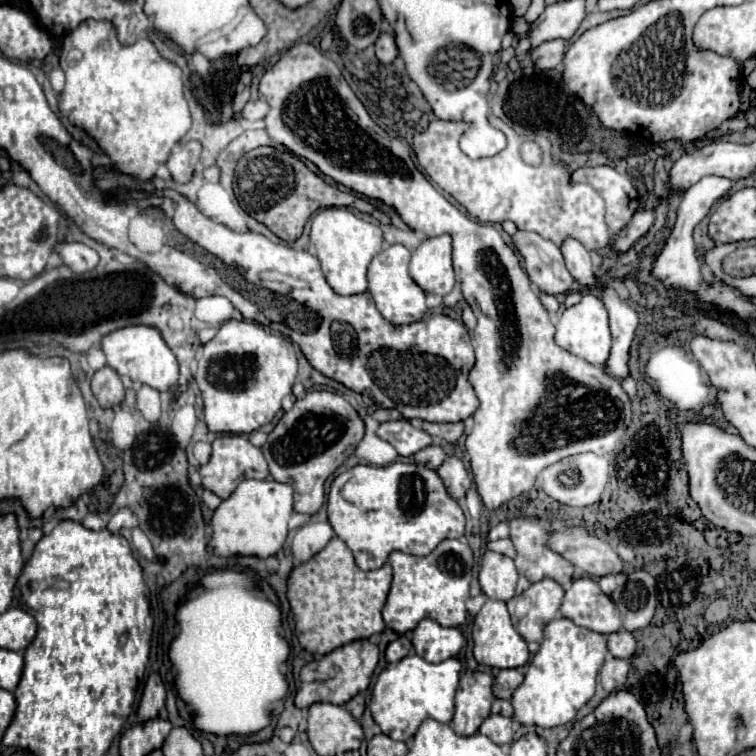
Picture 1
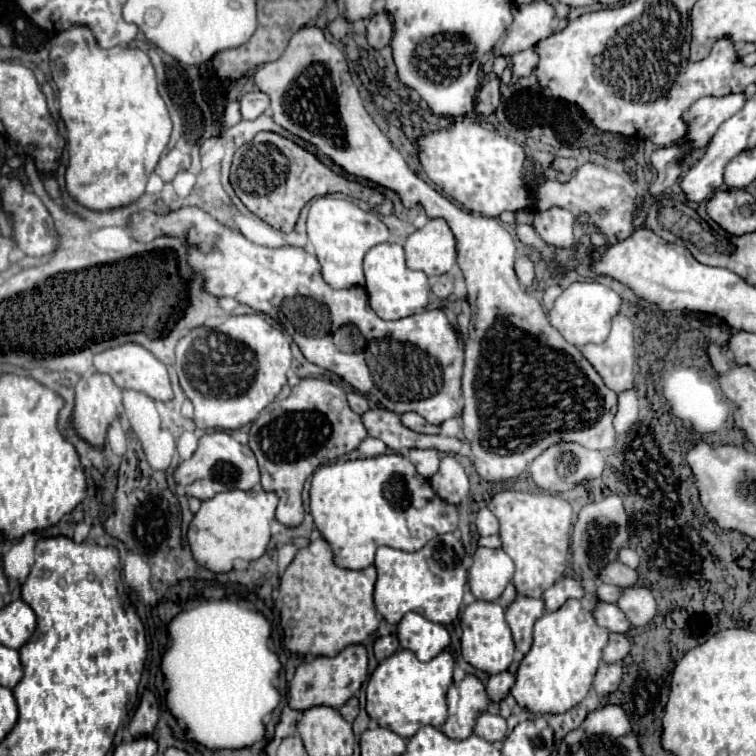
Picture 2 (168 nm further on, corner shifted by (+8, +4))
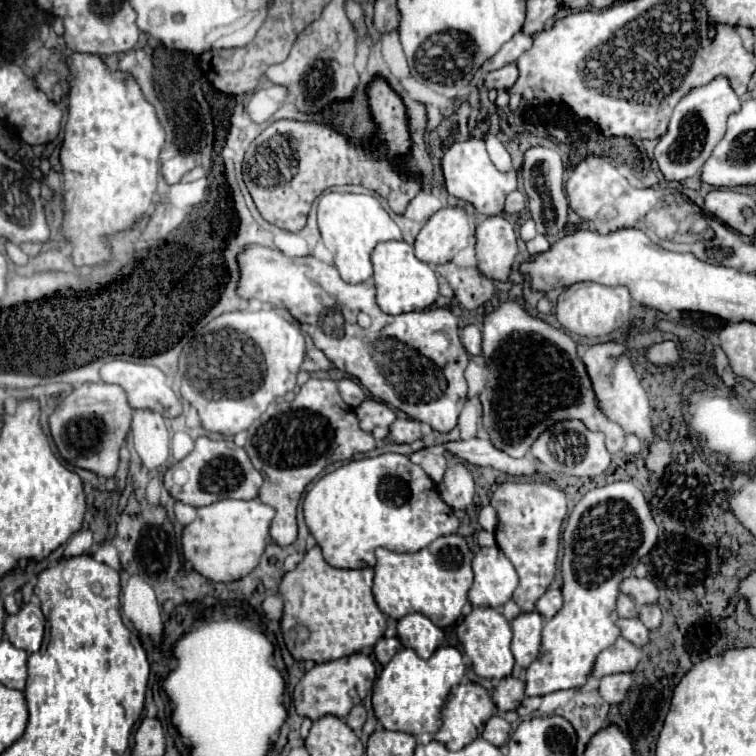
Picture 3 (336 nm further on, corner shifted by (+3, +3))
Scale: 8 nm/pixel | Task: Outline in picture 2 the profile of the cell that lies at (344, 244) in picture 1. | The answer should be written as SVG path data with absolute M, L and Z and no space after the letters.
M324 195L310 201L308 239L316 249L316 257L322 265L324 281L334 289L346 289L346 287L364 285L362 259L370 247L388 241L390 231L376 213L362 211L352 201Z

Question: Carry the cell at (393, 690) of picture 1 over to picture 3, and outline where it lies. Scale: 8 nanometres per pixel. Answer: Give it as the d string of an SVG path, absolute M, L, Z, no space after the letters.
M441 646L429 660L419 658L413 650L399 650L393 660L379 674L373 688L373 710L377 720L387 730L397 730L405 734L435 734L443 726L443 704L449 690L463 680L465 664L463 656L453 646Z

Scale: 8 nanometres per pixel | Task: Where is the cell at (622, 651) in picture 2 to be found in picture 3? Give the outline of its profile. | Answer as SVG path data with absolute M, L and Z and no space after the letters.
M617 638L613 646L603 650L597 656L597 666L593 670L593 676L601 678L605 674L615 674L615 672L633 672L635 666L639 664L641 650L631 644L625 638Z

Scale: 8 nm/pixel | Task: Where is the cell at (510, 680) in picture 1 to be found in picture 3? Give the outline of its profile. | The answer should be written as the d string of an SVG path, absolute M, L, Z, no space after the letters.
M507 676L493 688L491 698L501 712L507 712L507 710L515 710L519 706L519 702L525 696L523 690L525 690L525 684L519 678Z

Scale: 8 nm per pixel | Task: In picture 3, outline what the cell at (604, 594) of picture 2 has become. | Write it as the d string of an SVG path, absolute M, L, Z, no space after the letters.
M625 594L617 596L617 616L619 618L635 618L637 616L637 604Z

